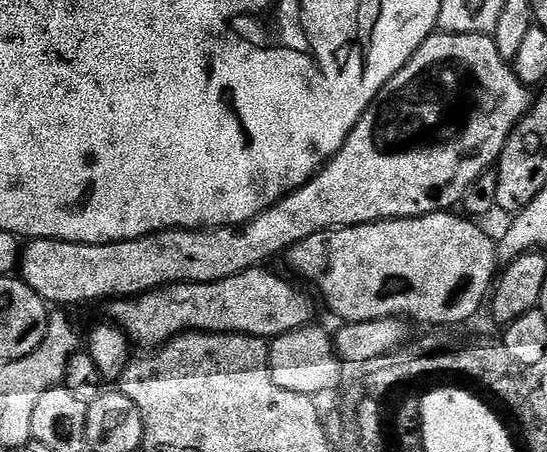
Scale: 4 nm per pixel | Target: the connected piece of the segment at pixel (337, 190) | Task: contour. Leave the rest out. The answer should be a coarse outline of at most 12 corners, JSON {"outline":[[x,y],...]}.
{"outline":[[434,33],[312,179],[234,227],[35,239],[49,305],[214,283],[320,231],[449,211],[530,88]]}

